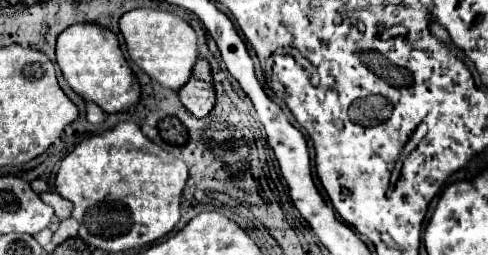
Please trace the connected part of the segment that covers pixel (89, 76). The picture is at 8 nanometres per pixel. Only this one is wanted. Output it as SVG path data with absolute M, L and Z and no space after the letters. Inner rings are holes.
M72 24L60 32L56 40L56 62L70 88L86 102L98 104L106 114L120 112L140 98L140 84L120 50L118 38L98 24Z

